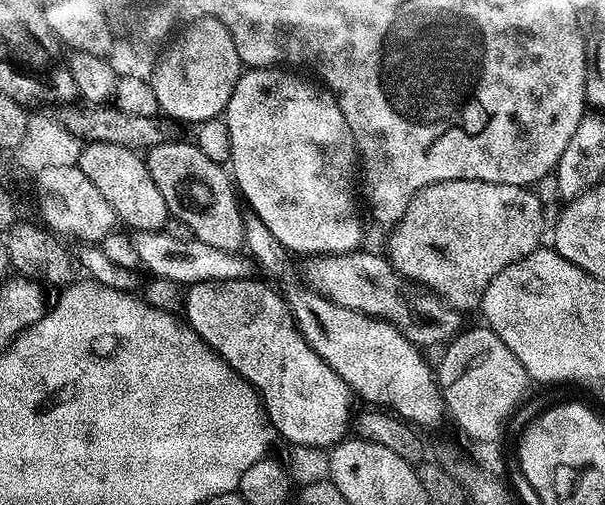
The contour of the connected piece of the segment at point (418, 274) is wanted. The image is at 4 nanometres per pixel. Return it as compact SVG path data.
M453 179L427 185L411 196L401 219L385 237L385 256L402 277L424 286L448 305L466 311L480 304L485 287L509 263L519 261L540 248L543 237L543 205L536 190L521 185Z

